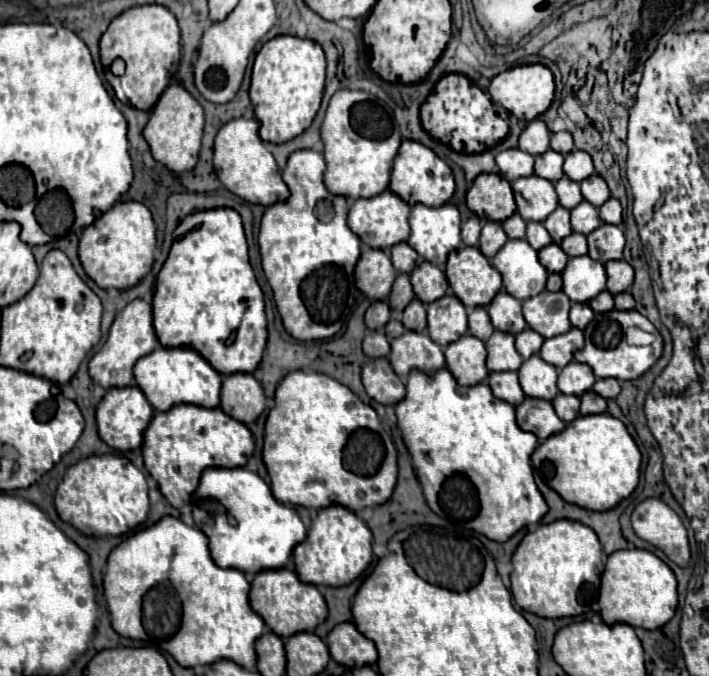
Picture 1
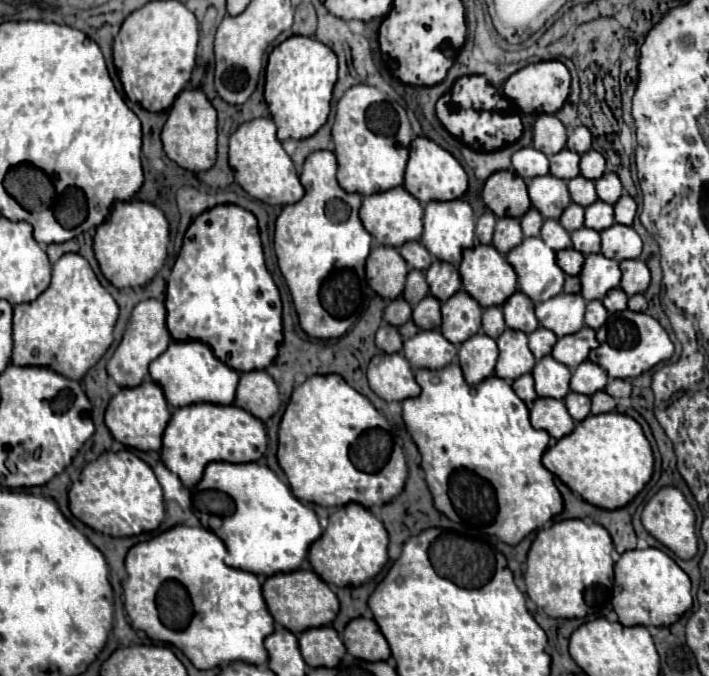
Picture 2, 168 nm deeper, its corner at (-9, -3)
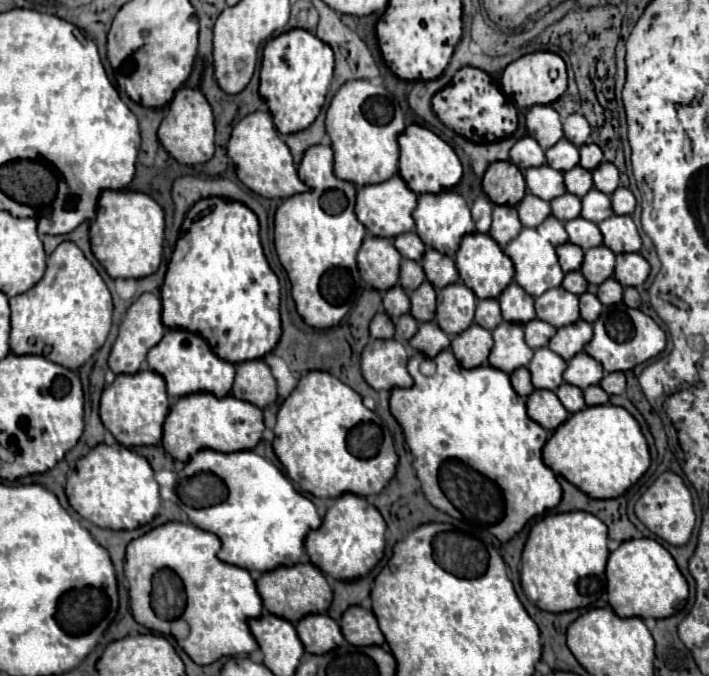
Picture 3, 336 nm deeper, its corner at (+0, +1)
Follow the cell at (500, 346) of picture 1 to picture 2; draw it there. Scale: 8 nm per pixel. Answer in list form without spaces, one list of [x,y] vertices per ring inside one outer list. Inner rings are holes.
[[[506,329],[498,339],[500,357],[496,363],[496,377],[514,381],[524,373],[530,373],[534,367],[534,355],[528,349],[528,337],[522,331]]]

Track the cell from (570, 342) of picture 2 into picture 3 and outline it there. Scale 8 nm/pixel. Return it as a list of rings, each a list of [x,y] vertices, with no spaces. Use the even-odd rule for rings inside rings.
[[[579,319],[573,325],[557,329],[555,337],[549,341],[549,349],[561,355],[565,361],[569,361],[573,355],[583,351],[583,347],[591,341],[591,337],[593,337],[591,323]]]

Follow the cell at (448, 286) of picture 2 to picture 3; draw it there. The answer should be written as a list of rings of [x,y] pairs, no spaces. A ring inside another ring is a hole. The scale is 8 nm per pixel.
[[[429,249],[421,261],[427,279],[431,281],[431,285],[435,289],[443,289],[445,285],[457,283],[459,281],[459,273],[455,267],[455,261],[435,249]]]

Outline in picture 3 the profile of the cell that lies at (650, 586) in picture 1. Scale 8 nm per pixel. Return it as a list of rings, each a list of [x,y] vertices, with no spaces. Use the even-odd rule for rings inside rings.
[[[629,539],[621,543],[607,561],[609,605],[619,617],[663,619],[681,611],[689,597],[689,587],[671,553],[655,539]]]

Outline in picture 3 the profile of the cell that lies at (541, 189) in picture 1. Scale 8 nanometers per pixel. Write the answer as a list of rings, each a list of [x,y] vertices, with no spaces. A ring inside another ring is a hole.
[[[549,165],[527,169],[525,181],[527,181],[527,189],[545,201],[551,201],[567,191],[563,183],[563,173],[551,169]]]

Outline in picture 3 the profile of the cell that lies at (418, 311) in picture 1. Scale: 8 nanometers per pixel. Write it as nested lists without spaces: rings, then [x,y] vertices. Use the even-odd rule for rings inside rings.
[[[423,281],[411,295],[411,315],[417,321],[433,321],[435,319],[435,289],[429,281]]]

